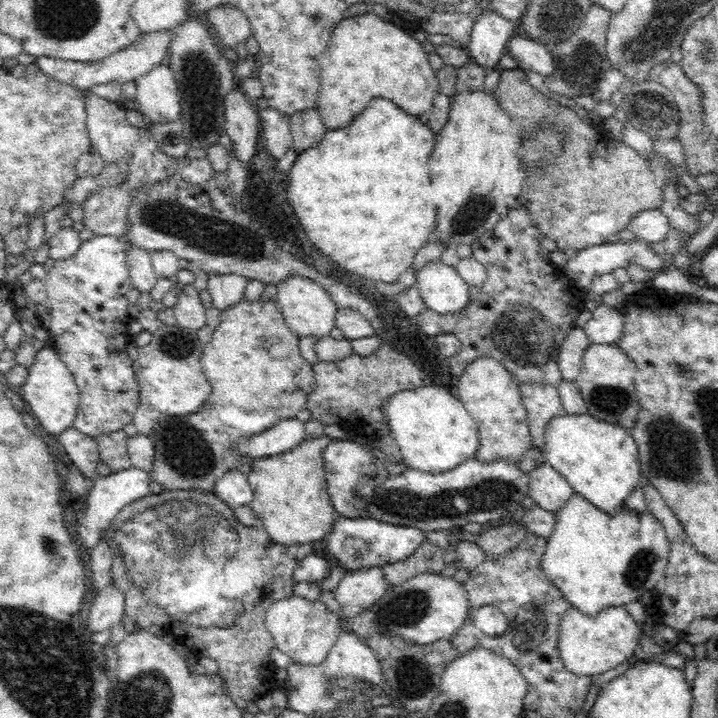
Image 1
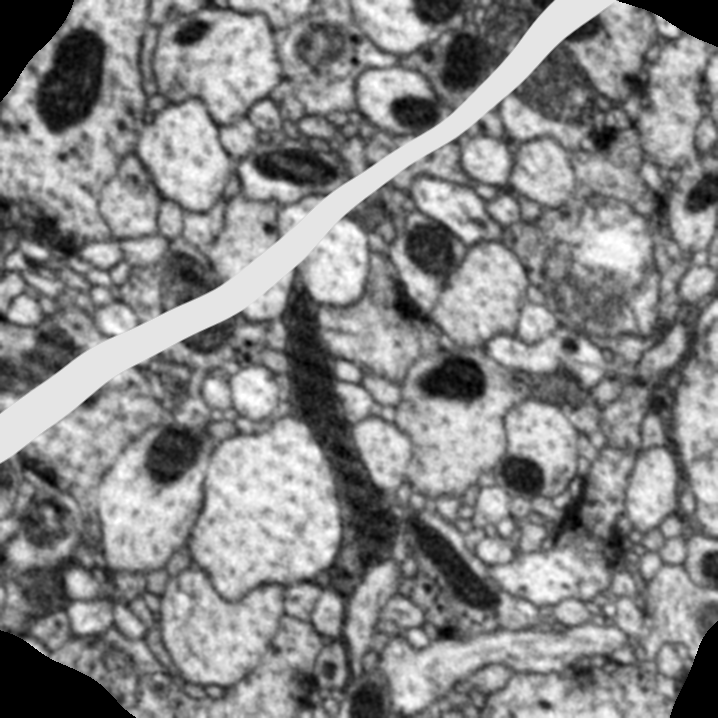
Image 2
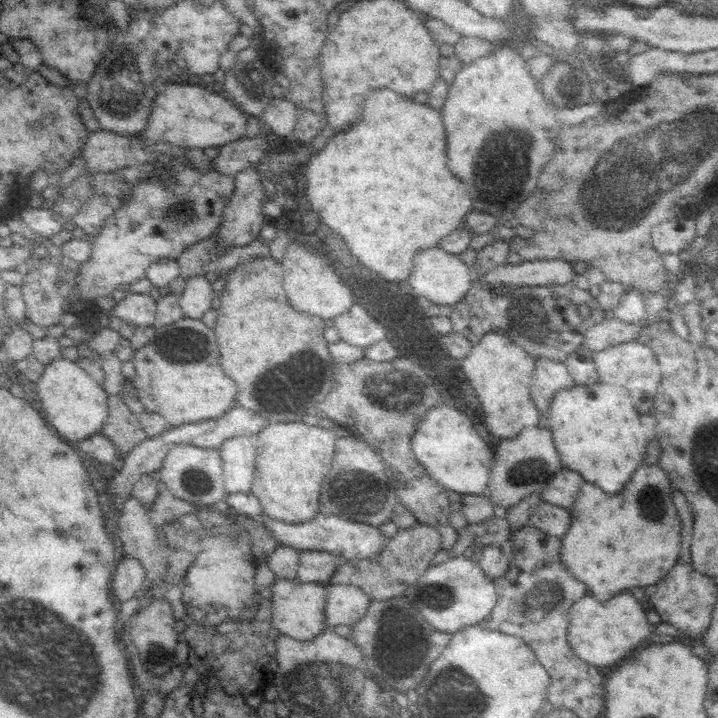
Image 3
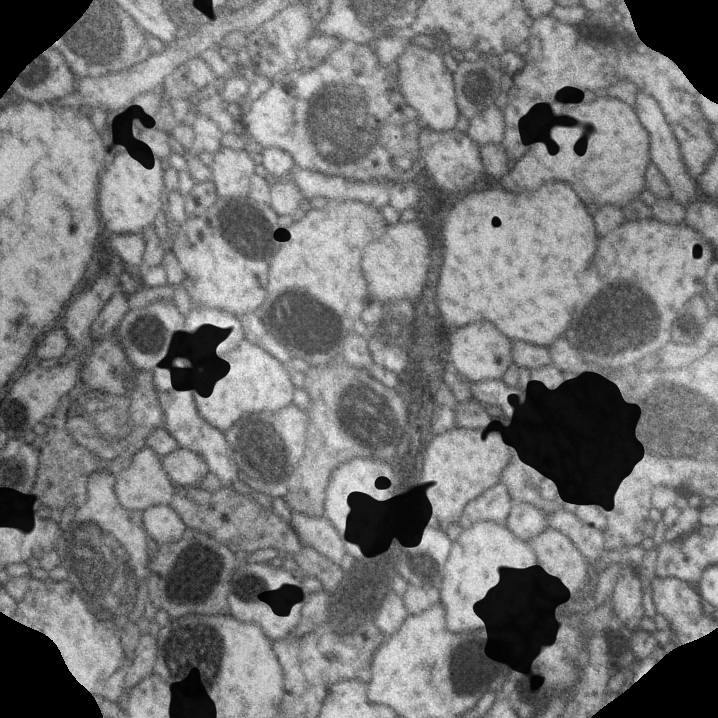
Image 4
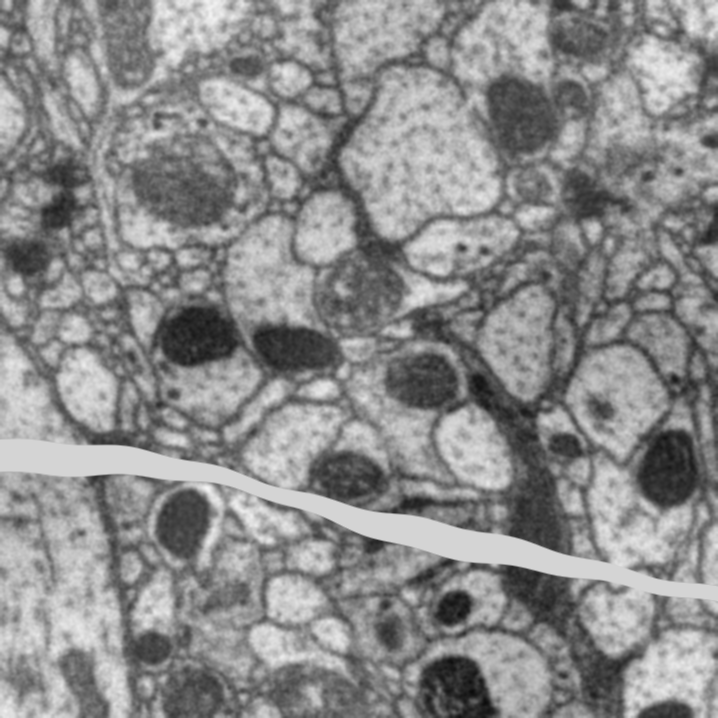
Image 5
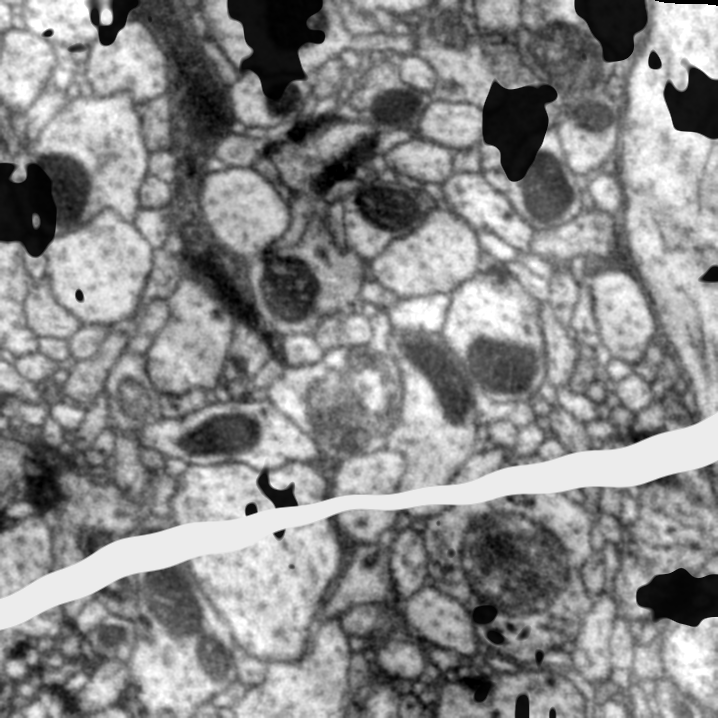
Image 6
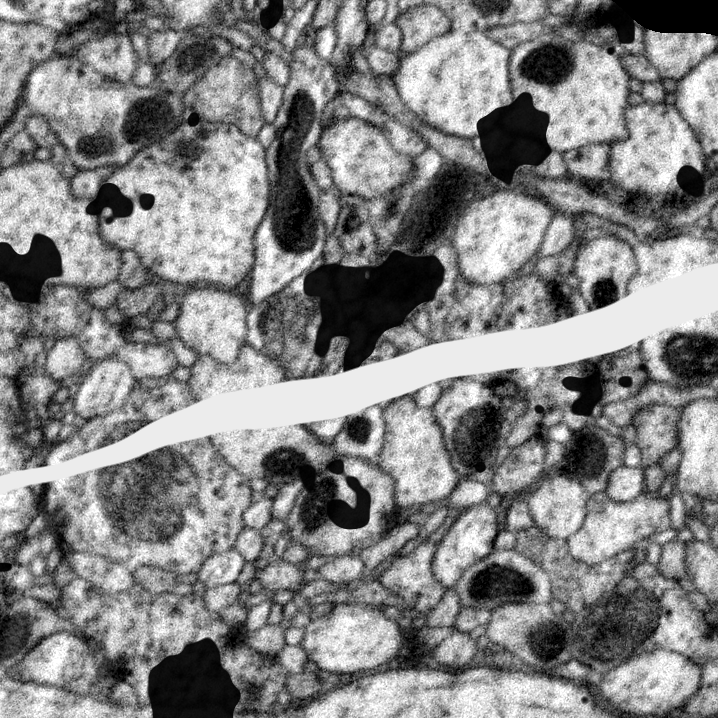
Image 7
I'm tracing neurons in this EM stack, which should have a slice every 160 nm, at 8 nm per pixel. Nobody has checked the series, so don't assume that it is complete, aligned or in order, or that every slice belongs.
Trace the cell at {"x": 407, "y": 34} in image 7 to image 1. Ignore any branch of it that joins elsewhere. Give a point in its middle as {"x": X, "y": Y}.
{"x": 606, "y": 381}

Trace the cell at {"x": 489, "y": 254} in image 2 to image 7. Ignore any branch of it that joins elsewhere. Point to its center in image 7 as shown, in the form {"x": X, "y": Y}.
{"x": 413, "y": 454}

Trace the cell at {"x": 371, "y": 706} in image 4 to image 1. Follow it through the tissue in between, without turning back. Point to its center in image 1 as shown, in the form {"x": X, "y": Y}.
{"x": 589, "y": 646}

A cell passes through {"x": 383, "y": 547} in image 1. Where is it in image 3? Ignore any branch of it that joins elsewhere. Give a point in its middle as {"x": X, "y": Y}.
{"x": 346, "y": 538}

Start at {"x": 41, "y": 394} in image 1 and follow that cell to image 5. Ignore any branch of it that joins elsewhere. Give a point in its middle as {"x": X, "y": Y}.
{"x": 90, "y": 394}

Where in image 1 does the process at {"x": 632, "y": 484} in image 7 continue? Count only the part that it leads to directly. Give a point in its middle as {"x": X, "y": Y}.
{"x": 358, "y": 591}

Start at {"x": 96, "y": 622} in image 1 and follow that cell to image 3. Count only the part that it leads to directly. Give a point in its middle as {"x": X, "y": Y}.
{"x": 129, "y": 577}

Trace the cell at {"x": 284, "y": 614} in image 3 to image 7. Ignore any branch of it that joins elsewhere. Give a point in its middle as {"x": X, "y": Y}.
{"x": 559, "y": 507}

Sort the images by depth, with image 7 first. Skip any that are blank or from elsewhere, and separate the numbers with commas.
7, 6, 5, 4, 3, 2, 1

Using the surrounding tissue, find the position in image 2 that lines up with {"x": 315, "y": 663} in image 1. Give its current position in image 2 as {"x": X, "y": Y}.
{"x": 553, "y": 126}

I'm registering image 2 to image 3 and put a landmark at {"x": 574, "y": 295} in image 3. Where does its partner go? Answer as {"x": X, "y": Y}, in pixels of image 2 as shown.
{"x": 130, "y": 297}

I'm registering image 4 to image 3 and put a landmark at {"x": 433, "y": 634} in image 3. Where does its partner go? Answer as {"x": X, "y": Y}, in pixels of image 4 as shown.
{"x": 216, "y": 605}

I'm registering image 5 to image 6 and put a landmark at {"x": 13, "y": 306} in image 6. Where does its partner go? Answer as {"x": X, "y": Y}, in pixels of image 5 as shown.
{"x": 707, "y": 334}

